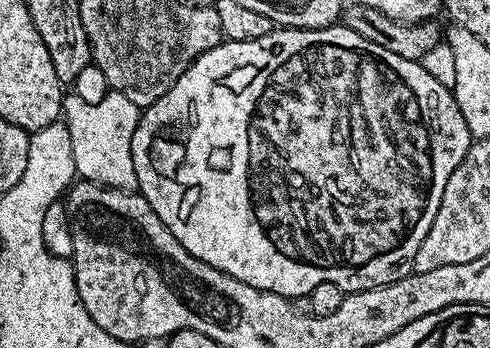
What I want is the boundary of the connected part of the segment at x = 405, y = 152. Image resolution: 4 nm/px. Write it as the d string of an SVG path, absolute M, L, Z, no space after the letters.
M343 24L327 26L321 30L274 28L269 34L258 40L221 41L219 46L210 48L205 54L194 59L178 76L177 82L170 90L158 100L154 100L154 104L143 107L138 128L134 128L134 157L136 160L134 172L138 193L152 204L154 212L162 220L162 224L166 224L166 228L170 228L173 236L179 242L184 243L186 252L190 252L190 256L210 264L210 268L218 268L223 274L234 276L234 280L242 280L242 284L250 284L259 290L281 294L282 297L289 300L297 300L296 298L303 299L314 288L318 288L318 284L338 284L338 288L353 294L359 290L394 284L405 278L412 270L414 252L418 252L418 244L422 244L422 240L426 240L426 232L430 232L430 224L434 224L438 204L442 204L442 192L446 192L446 180L450 180L450 172L454 172L454 168L458 168L458 164L462 164L462 156L466 156L473 141L470 128L466 128L466 120L462 120L462 112L458 112L458 104L454 100L451 89L438 84L438 80L434 80L434 76L430 76L430 72L426 72L426 68L419 62L402 60L402 56L394 56L394 52L386 52L386 48L382 48L378 44L370 44L370 40L362 40L362 36L358 36L358 32L350 32L350 28L346 28Z

